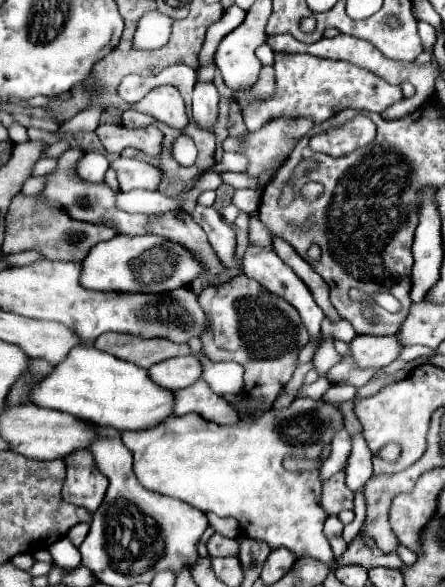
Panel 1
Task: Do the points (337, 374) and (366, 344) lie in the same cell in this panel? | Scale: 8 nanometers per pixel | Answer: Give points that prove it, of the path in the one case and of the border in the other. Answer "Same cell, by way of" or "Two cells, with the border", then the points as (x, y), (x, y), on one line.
Two cells, with the border (349, 344), (352, 357), (356, 360), (356, 363), (360, 367), (382, 368)

